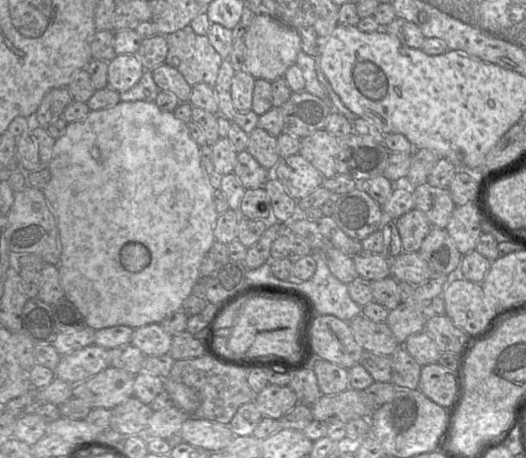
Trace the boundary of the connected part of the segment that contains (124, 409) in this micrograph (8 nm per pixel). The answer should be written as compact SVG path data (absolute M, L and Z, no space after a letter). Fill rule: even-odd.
M132 396L111 410L111 429L124 436L144 435L152 413L150 405Z

